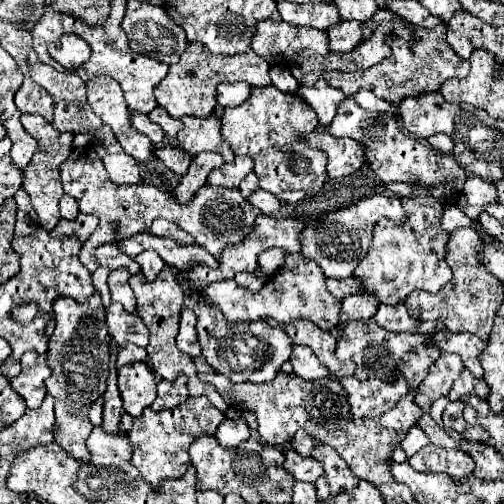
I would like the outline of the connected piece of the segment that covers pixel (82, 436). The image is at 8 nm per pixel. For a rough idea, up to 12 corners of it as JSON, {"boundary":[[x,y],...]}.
{"boundary":[[56,299],[46,391],[54,441],[88,459],[86,407],[106,391],[106,309]]}

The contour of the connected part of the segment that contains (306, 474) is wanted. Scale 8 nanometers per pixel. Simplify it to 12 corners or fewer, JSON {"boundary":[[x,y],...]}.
{"boundary":[[294,449],[286,453],[284,469],[296,481],[314,483],[322,465]]}

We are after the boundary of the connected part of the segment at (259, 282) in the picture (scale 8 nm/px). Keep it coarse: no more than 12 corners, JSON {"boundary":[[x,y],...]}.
{"boundary":[[236,273],[234,279],[240,287],[260,291],[264,279],[256,273]]}

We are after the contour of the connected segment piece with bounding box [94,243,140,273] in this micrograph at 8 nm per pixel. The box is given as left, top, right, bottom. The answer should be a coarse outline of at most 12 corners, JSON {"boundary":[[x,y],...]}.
{"boundary":[[116,243],[96,247],[98,265],[110,271],[128,267],[138,273],[134,259],[124,255]]}

